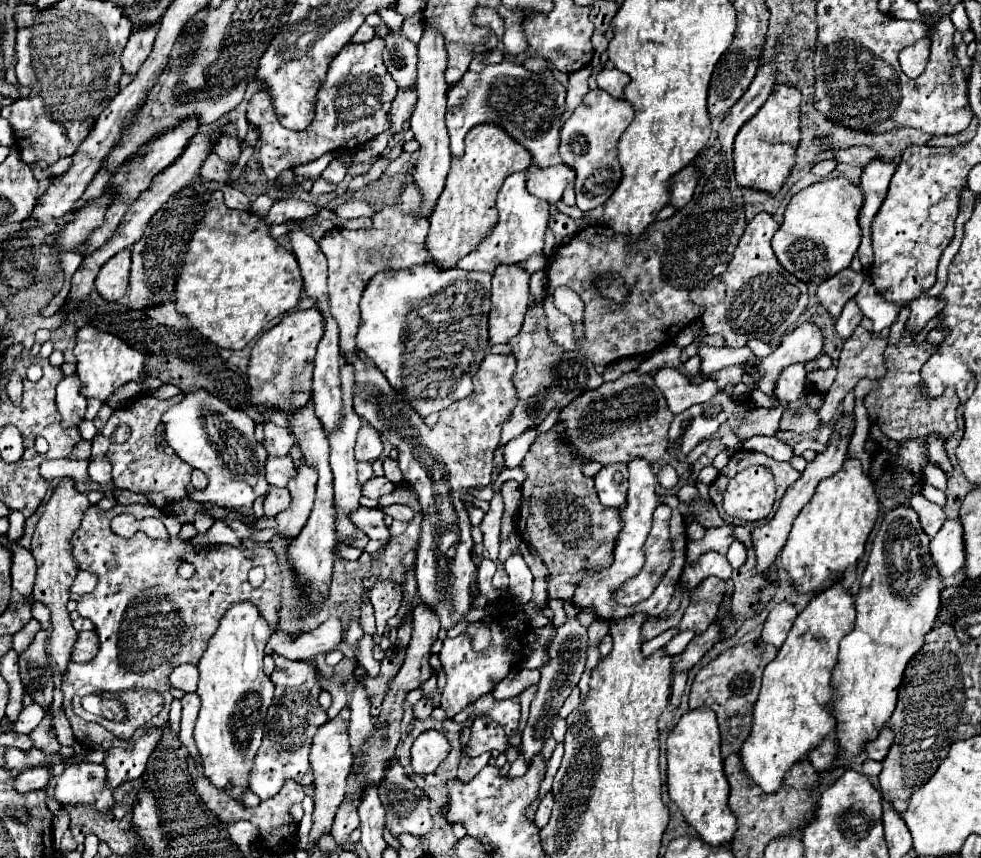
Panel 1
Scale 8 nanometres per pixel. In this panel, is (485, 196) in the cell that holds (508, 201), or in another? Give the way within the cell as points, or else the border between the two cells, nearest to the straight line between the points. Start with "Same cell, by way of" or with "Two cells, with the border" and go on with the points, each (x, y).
Two cells, with the border (484, 237), (491, 233), (496, 221), (498, 221), (496, 201), (499, 190), (503, 187), (505, 180), (513, 174), (531, 169)

